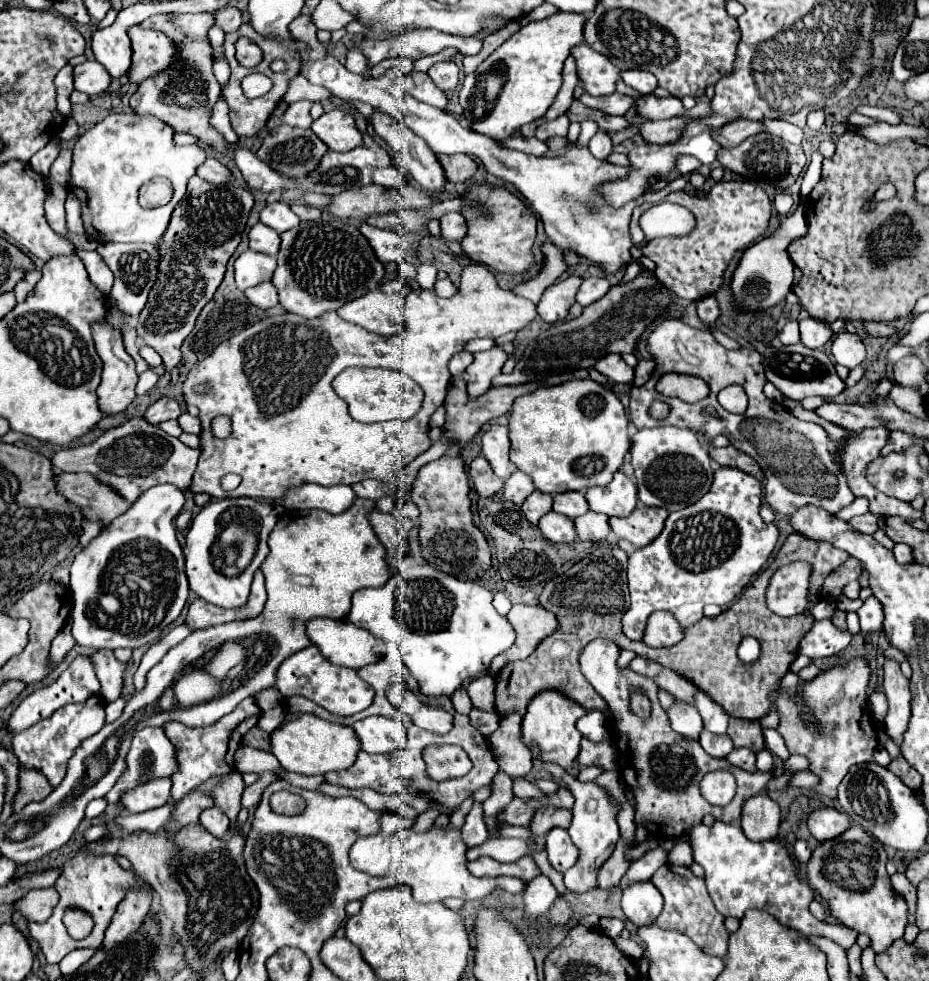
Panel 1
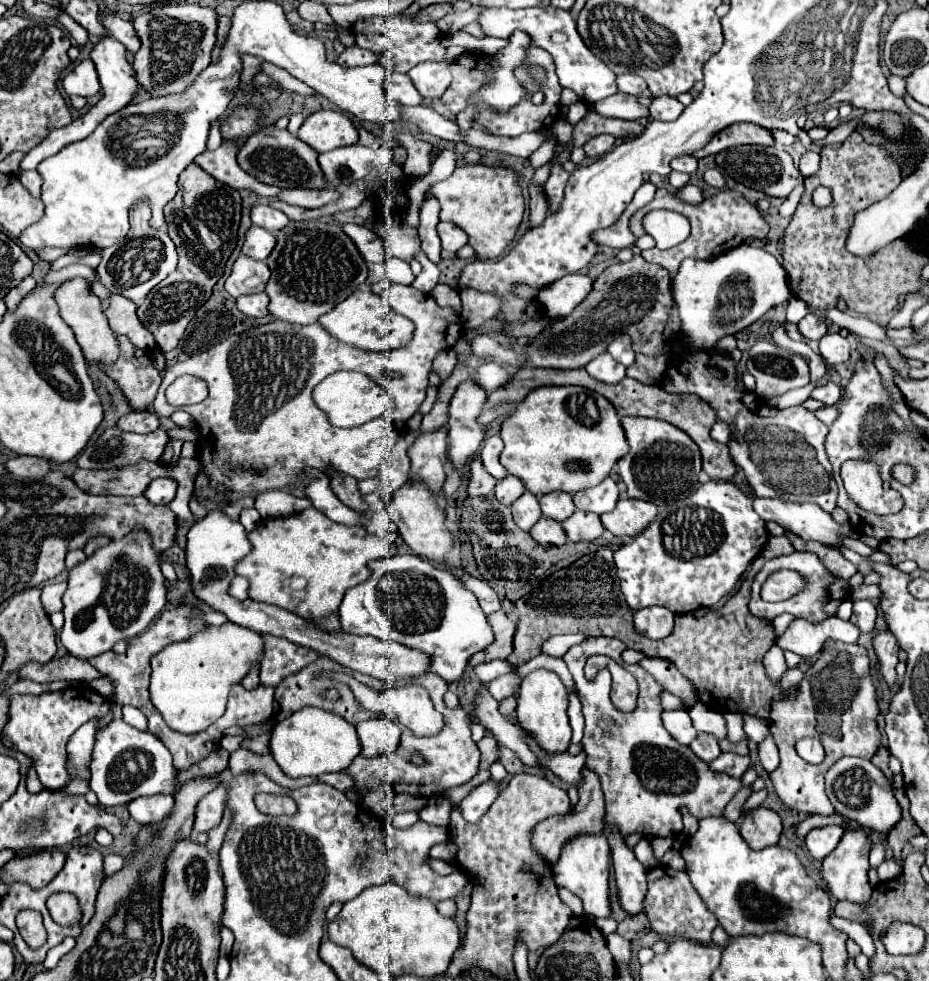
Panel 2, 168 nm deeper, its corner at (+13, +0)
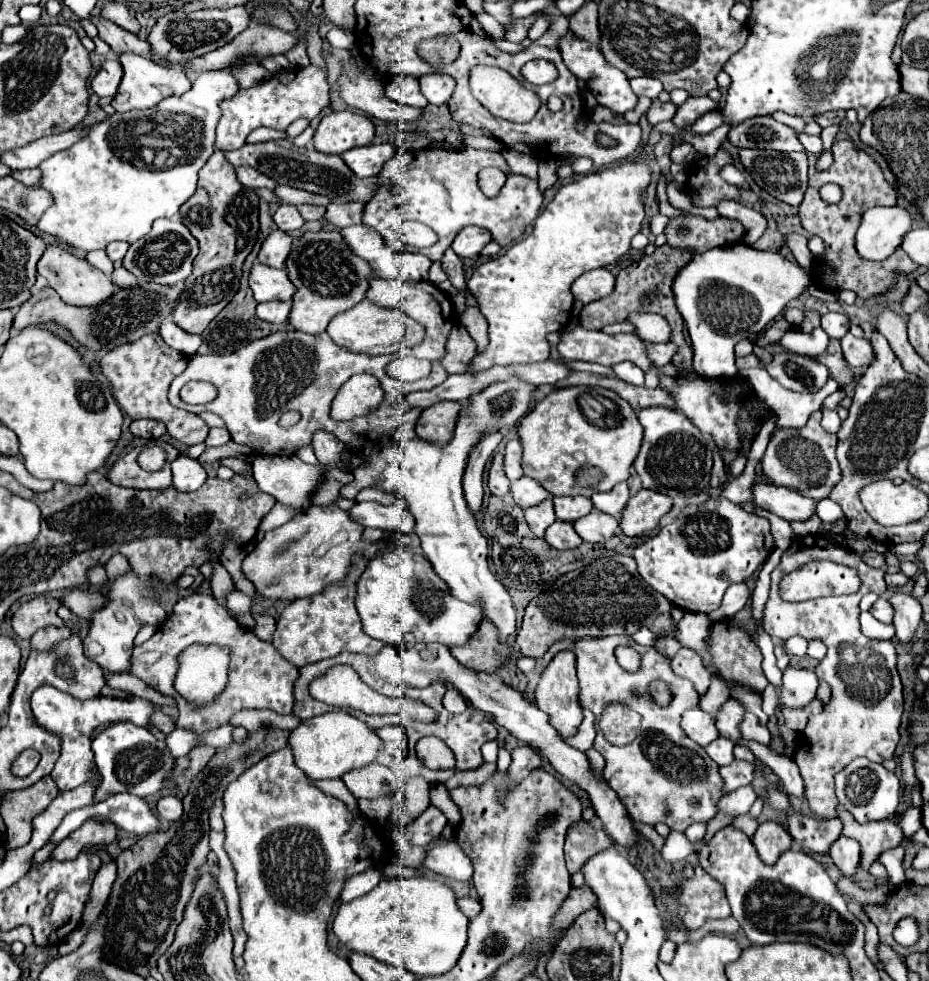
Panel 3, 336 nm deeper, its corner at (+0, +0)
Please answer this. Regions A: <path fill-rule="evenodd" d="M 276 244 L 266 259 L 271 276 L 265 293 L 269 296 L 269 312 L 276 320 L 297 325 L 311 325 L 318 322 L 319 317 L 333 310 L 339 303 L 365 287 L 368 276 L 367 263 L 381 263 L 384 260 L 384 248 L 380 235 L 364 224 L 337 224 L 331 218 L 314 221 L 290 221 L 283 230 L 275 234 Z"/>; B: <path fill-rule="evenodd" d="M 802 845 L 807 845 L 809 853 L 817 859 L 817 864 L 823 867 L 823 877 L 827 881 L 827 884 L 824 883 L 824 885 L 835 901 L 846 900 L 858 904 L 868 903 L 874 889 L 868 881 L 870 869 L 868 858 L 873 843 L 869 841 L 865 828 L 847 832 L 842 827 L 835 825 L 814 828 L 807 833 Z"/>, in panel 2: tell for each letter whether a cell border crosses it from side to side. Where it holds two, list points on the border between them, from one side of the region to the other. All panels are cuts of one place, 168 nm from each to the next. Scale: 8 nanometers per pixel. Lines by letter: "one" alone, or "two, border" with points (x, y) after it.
A: two, border (341, 225), (340, 228), (344, 234), (366, 261)
B: two, border (846, 832), (842, 835), (836, 847), (819, 863)

